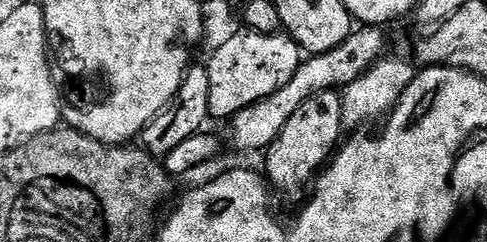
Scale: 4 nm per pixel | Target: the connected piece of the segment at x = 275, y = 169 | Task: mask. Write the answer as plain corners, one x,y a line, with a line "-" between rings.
326,89
323,93
312,95
296,107
292,119
284,123
280,135
264,151
266,169
264,176
275,190
282,193
298,193
315,180
316,174
334,156
343,140
344,122
342,119
342,93

